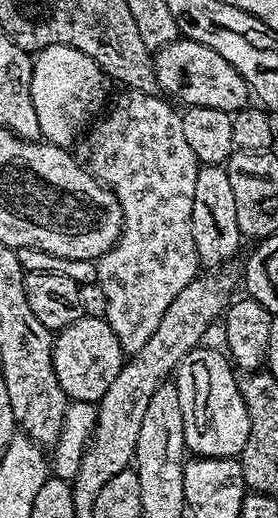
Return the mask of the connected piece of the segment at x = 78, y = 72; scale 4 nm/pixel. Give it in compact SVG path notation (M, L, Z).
M48 45L33 61L32 104L36 106L41 139L69 149L78 131L85 129L107 107L108 75L93 56L71 45Z

